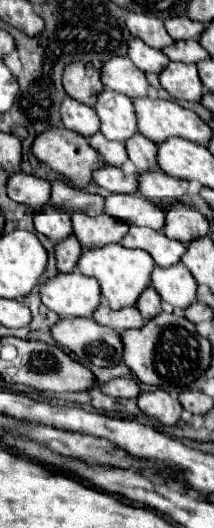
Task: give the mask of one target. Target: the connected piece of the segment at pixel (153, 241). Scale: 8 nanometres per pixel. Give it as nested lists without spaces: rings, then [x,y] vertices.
[[[130,226],[128,234],[122,240],[122,246],[146,250],[154,258],[154,262],[162,268],[178,264],[180,258],[186,254],[184,244],[168,238],[162,230],[152,230],[152,228]]]

